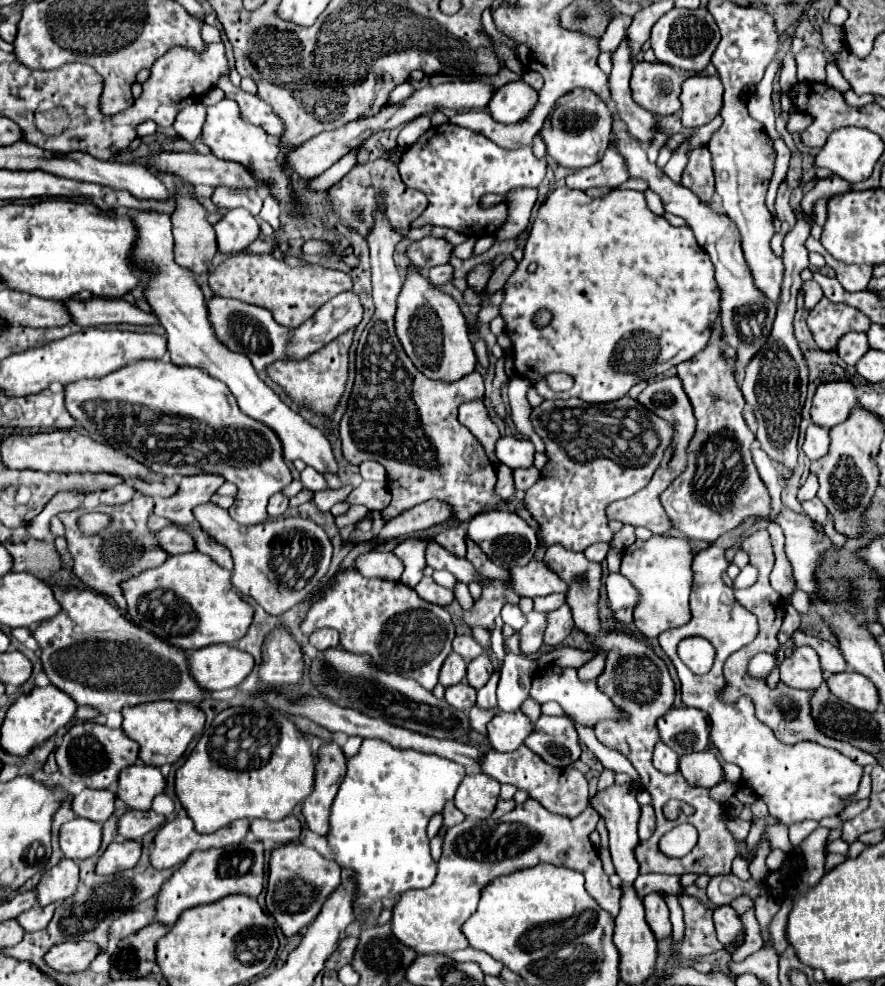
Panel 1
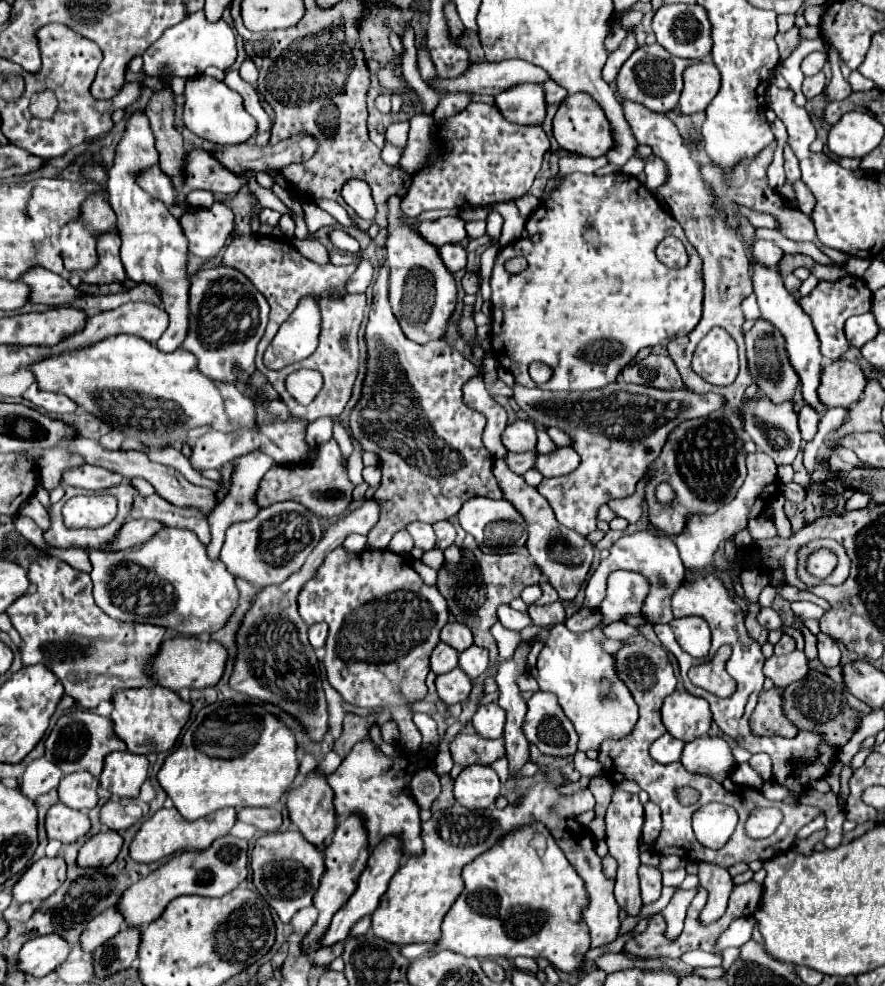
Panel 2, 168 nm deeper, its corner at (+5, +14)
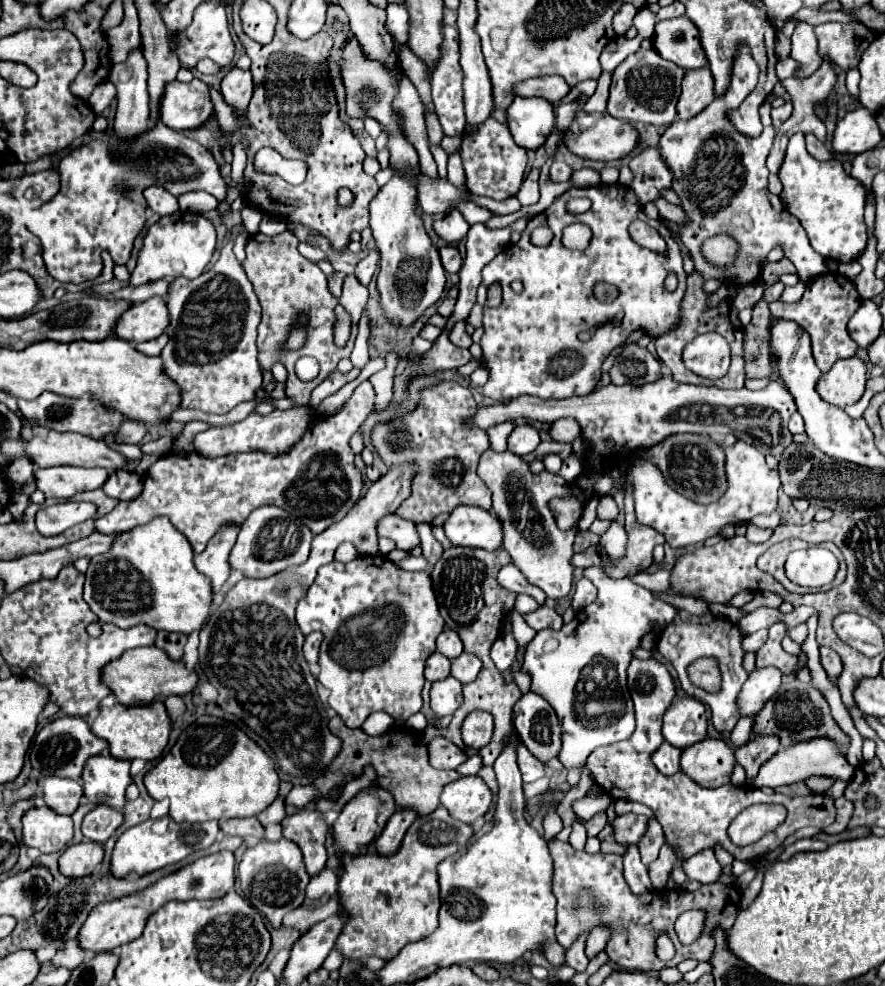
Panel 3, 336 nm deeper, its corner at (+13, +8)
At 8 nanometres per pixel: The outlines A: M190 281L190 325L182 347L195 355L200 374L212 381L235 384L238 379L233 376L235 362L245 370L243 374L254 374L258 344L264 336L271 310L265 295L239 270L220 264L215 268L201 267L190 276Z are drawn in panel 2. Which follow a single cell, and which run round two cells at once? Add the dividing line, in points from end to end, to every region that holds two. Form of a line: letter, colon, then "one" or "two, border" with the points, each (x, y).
A: one

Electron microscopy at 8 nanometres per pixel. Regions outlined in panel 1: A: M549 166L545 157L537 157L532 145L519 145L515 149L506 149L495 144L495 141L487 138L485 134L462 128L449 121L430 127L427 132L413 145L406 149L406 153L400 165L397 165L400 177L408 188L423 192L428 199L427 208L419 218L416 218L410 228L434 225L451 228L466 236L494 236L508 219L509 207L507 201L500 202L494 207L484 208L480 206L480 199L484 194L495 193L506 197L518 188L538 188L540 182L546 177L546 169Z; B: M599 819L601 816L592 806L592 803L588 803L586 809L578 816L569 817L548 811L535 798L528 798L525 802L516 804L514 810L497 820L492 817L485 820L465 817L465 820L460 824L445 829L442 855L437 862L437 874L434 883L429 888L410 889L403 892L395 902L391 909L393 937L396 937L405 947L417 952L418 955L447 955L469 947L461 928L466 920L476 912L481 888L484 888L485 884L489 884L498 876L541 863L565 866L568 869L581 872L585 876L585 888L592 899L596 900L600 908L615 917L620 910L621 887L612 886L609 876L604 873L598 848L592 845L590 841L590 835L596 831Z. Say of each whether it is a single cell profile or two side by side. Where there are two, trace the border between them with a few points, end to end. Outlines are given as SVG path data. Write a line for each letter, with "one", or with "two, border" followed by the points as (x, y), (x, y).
A: one
B: one

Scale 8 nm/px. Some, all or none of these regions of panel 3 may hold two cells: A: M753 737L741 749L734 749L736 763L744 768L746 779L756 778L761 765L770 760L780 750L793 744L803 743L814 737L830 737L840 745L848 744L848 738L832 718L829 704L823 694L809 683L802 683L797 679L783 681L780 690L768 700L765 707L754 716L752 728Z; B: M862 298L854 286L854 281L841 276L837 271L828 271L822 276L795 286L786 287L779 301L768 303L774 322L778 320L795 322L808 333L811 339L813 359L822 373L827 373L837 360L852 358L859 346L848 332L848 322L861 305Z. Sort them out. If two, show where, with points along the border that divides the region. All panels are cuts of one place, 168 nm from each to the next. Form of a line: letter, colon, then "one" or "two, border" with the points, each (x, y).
A: two, border (753, 735), (774, 734), (778, 738), (780, 746)
B: two, border (806, 283), (799, 299), (793, 302), (779, 301)

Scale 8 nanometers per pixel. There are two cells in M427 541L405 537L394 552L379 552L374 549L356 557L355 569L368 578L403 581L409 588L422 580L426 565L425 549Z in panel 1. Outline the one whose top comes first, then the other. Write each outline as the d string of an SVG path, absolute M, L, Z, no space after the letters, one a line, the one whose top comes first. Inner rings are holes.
M405 537L401 539L398 546L394 548L393 554L403 562L403 573L399 581L403 581L409 588L422 580L423 570L426 565L425 549L427 541L415 539L414 537Z
M374 549L356 557L355 569L368 578L399 581L404 567L393 552L379 552Z

